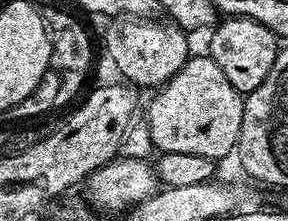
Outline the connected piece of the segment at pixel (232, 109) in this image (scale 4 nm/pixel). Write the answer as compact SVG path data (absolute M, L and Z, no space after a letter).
M210 55L189 56L176 75L151 95L146 128L160 153L179 151L181 155L206 155L221 159L237 148L242 127L244 97L222 75L222 67Z

